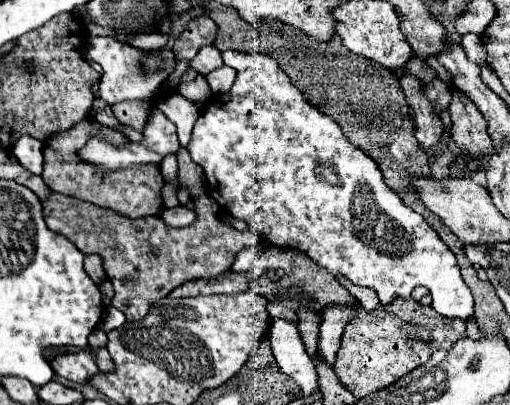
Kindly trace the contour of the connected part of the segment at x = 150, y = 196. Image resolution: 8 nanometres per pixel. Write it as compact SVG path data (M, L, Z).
M86 118L72 126L70 130L52 136L44 144L44 172L42 178L44 182L52 188L52 192L60 192L66 196L74 196L92 204L98 204L102 208L110 208L126 218L144 218L144 216L156 216L158 210L162 210L162 174L156 166L132 166L128 170L118 170L118 172L106 172L106 174L96 174L94 166L84 164L76 152L86 144L90 136L104 138L106 142L124 142L126 136L122 132L110 130L108 126L102 126L94 122L92 118Z

